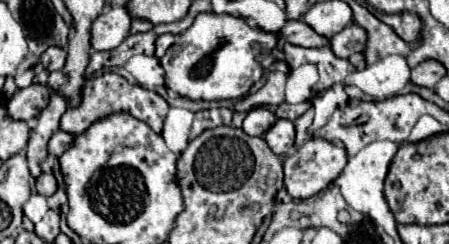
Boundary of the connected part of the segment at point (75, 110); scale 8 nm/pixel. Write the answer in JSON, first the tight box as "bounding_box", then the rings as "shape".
{"bounding_box":[60,73,170,135],"shape":[[[104,73],[100,77],[86,79],[84,89],[82,89],[82,103],[78,107],[68,107],[66,109],[66,113],[60,119],[60,127],[62,127],[62,131],[80,135],[92,123],[96,123],[96,121],[100,121],[100,119],[104,119],[112,113],[130,113],[132,117],[144,121],[156,133],[160,133],[162,125],[164,125],[164,115],[168,113],[168,109],[170,109],[170,105],[158,93],[142,89],[140,85],[130,85],[124,77],[120,77],[116,73]]]}

